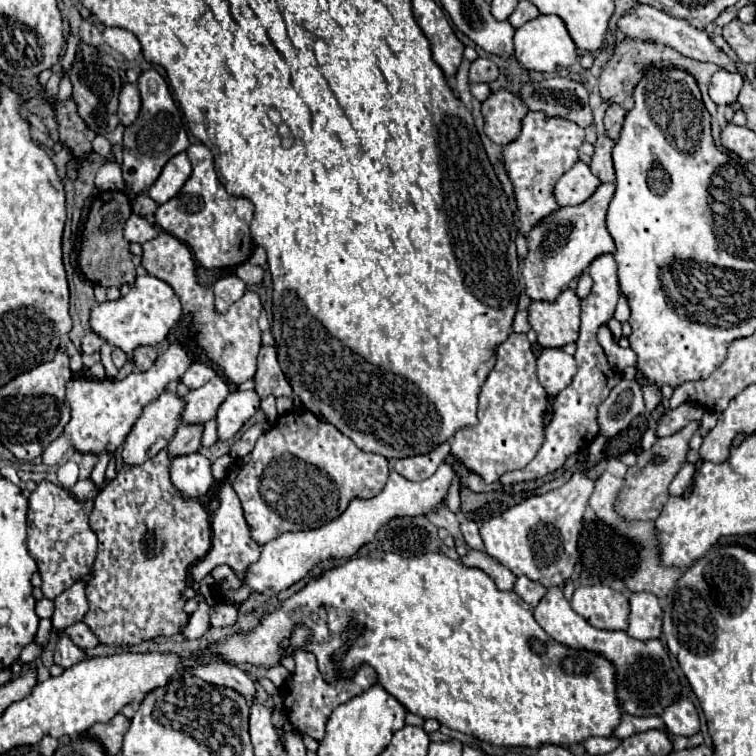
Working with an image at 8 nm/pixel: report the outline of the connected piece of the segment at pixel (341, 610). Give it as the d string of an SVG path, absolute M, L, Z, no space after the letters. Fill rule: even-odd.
M373 553L367 557L359 557L359 559L351 559L341 567L335 567L331 571L327 571L323 577L311 581L307 587L303 587L299 593L295 593L291 599L287 599L283 603L281 609L277 609L275 613L267 615L261 625L251 631L249 635L235 635L229 637L227 641L219 643L213 651L217 651L225 661L235 661L235 663L253 663L253 665L263 665L263 667L273 667L281 661L281 649L279 643L281 639L289 639L295 625L297 623L305 623L313 629L313 641L311 645L307 645L307 651L313 651L317 655L317 663L319 663L319 671L325 675L327 681L331 681L335 675L343 675L343 677L351 677L355 673L355 669L361 663L369 663L371 667L375 667L377 671L377 681L379 685L383 685L383 689L387 689L387 693L391 693L407 711L423 717L423 719L437 719L441 725L447 725L449 729L461 731L465 735L473 735L481 741L487 741L491 745L503 745L503 747L541 747L541 745L563 745L569 747L573 743L583 743L589 737L611 737L615 727L621 723L621 705L617 699L617 681L615 681L615 665L605 659L599 653L593 651L585 651L585 649L573 649L567 645L557 643L553 637L549 637L543 627L535 621L533 617L533 607L527 605L515 591L499 591L497 585L491 581L489 575L485 575L479 569L469 569L453 559L449 559L443 553L425 553L423 557L415 557L415 559L403 559L397 553ZM349 621L357 621L359 625L365 625L365 629L359 633L359 637L355 641L347 641L345 629L349 625ZM347 645L347 655L341 661L339 667L335 667L331 663L331 653L339 647Z

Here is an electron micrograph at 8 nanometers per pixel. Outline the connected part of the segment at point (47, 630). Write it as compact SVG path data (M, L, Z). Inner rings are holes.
M41 619L41 621L39 621L39 629L37 629L33 641L35 641L37 645L45 647L47 641L49 641L49 637L51 637L51 619Z

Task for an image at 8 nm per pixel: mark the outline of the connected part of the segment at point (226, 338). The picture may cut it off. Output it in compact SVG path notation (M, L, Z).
M161 231L155 239L143 243L143 257L141 265L145 271L167 285L175 291L175 295L181 301L183 313L191 315L191 327L195 329L195 343L207 353L207 357L219 365L225 373L225 377L239 385L247 379L253 379L255 369L257 369L257 353L261 349L261 329L257 327L257 319L261 313L261 299L255 291L245 291L245 295L235 301L225 315L215 309L215 295L211 287L205 287L197 281L195 275L195 261L189 251L189 247L179 241L177 237Z

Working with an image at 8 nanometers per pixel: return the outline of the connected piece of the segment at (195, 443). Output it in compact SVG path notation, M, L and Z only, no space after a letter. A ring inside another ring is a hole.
M179 425L173 439L167 445L169 457L189 455L199 451L199 437L203 433L203 425Z

